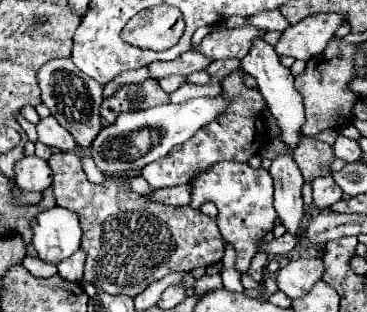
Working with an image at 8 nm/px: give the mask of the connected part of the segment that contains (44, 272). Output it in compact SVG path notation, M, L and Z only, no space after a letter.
M26 255L24 267L26 267L32 275L36 275L36 277L50 277L50 275L58 275L58 267L56 267L56 265L48 265L48 263L40 261L38 257L32 257L32 255Z

